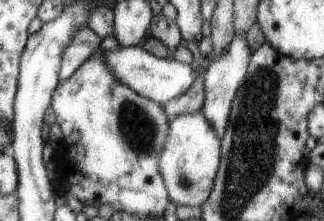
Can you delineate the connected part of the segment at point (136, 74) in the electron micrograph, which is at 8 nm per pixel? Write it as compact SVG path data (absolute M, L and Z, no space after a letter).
M142 45L121 47L114 51L106 51L106 64L109 64L110 70L114 73L114 78L120 84L125 84L128 88L133 88L138 94L153 100L158 104L168 103L169 100L182 94L186 94L189 88L193 86L194 79L199 74L199 70L194 70L191 64L172 60L164 60L161 57L149 53Z

